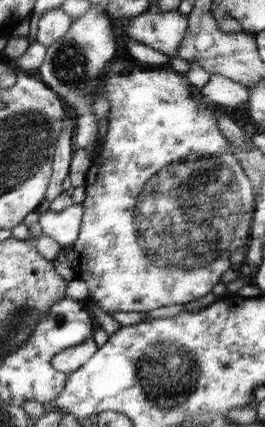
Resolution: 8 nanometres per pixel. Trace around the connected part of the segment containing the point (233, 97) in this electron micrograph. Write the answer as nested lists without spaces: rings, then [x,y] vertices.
[[[212,73],[209,81],[201,88],[202,98],[201,100],[207,105],[213,105],[214,107],[222,110],[236,110],[241,105],[245,104],[249,100],[249,88],[245,87],[241,83],[236,83],[232,79],[228,79],[226,76],[220,73]]]

